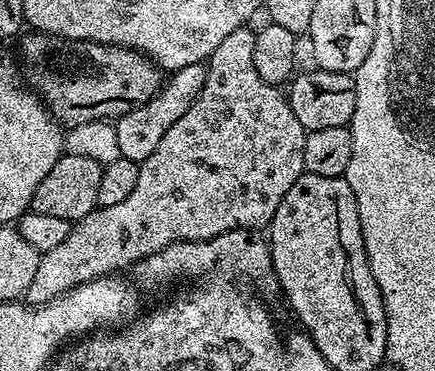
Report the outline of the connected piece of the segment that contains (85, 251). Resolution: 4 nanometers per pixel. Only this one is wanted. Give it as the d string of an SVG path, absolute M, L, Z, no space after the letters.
M244 25L236 32L231 32L220 43L220 48L216 48L216 52L212 52L212 56L205 63L206 79L196 104L192 104L192 108L188 108L188 112L184 112L184 116L180 116L180 120L176 120L176 124L172 124L172 128L168 128L164 140L160 140L160 144L156 144L156 152L152 152L152 156L148 156L141 162L136 176L136 185L132 188L130 195L121 204L99 206L97 210L88 212L88 216L84 216L79 222L71 225L67 238L58 247L52 248L48 253L42 255L40 268L36 268L36 277L24 295L27 303L51 302L64 292L85 282L126 272L122 270L128 269L129 266L130 269L137 267L139 262L160 252L173 242L199 242L233 230L258 232L269 227L272 216L276 216L276 208L280 208L280 200L284 200L284 192L288 192L288 188L292 188L292 184L296 184L296 180L304 172L304 140L308 131L300 124L300 120L296 120L296 112L292 112L289 97L279 87L269 86L264 80L260 80L260 72L256 72L256 68L252 64L252 52L256 49L256 33L250 29L249 25Z

